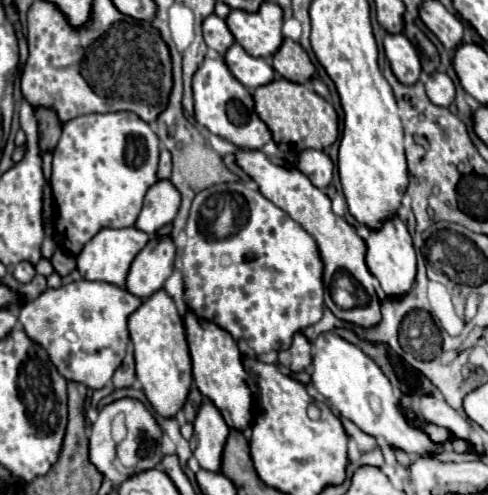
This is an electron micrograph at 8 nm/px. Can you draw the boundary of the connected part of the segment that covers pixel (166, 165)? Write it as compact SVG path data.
M160 151L160 163L158 163L158 179L168 179L170 177L170 169L172 169L172 163L170 163L170 155L168 151Z

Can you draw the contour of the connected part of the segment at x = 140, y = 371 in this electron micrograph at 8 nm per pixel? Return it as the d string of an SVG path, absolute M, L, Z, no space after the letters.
M156 291L142 305L130 315L128 331L134 345L134 359L136 359L136 377L142 383L142 391L154 411L162 417L174 417L190 391L192 383L192 365L188 343L184 335L182 317L176 309L174 299L164 291Z

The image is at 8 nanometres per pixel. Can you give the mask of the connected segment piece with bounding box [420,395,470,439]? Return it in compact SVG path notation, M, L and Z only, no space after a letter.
M422 395L420 397L420 415L428 423L450 429L454 433L454 437L468 439L468 435L470 435L468 421L458 411L454 411L446 401L442 401L434 395Z

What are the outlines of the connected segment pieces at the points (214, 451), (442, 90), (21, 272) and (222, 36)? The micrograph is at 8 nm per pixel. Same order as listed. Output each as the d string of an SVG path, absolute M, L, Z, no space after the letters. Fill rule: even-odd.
M204 401L192 425L194 425L194 435L190 439L190 447L200 467L208 471L220 471L222 447L224 439L228 437L228 425L224 417L210 401Z
M434 71L432 75L428 75L428 81L424 83L426 87L426 95L434 105L440 107L448 107L454 101L454 83L446 73Z
M22 261L22 263L18 263L16 267L14 267L14 277L18 279L18 283L28 283L28 281L32 281L32 277L36 275L36 269L34 269L34 265L30 263L30 261Z
M208 15L208 19L204 19L202 23L202 33L204 33L204 41L210 49L216 49L218 53L224 53L232 43L234 37L226 27L226 21L220 19L218 15Z

